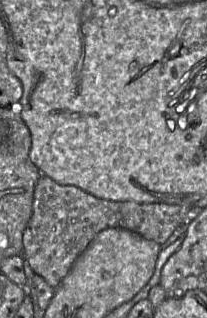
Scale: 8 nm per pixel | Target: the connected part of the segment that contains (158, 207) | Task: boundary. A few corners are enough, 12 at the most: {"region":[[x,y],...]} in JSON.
{"region":[[41,175],[23,257],[57,288],[94,237],[162,245],[191,207],[110,201]]}

